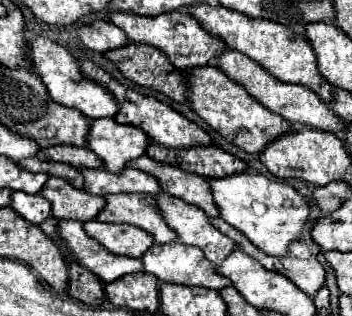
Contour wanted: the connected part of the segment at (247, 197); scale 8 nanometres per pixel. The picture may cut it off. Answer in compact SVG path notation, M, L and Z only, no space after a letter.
M237 173L221 179L209 179L209 185L221 217L267 255L285 257L289 253L289 245L299 241L303 229L309 225L311 203L289 183L271 181L261 173Z

